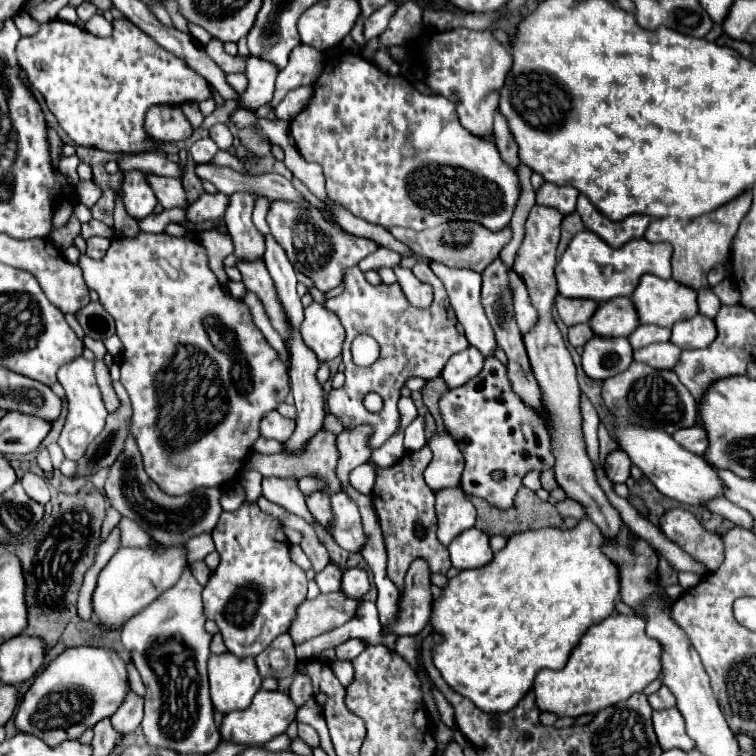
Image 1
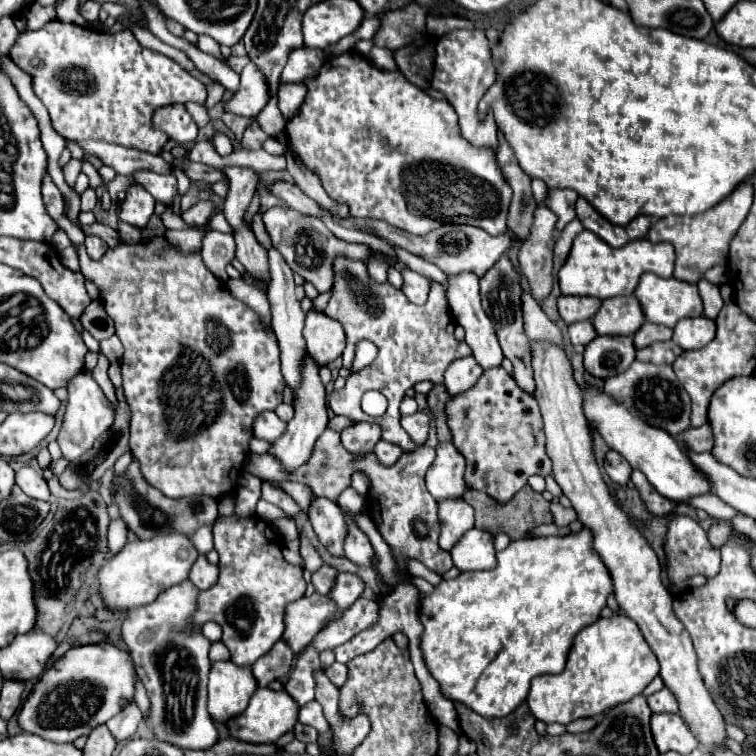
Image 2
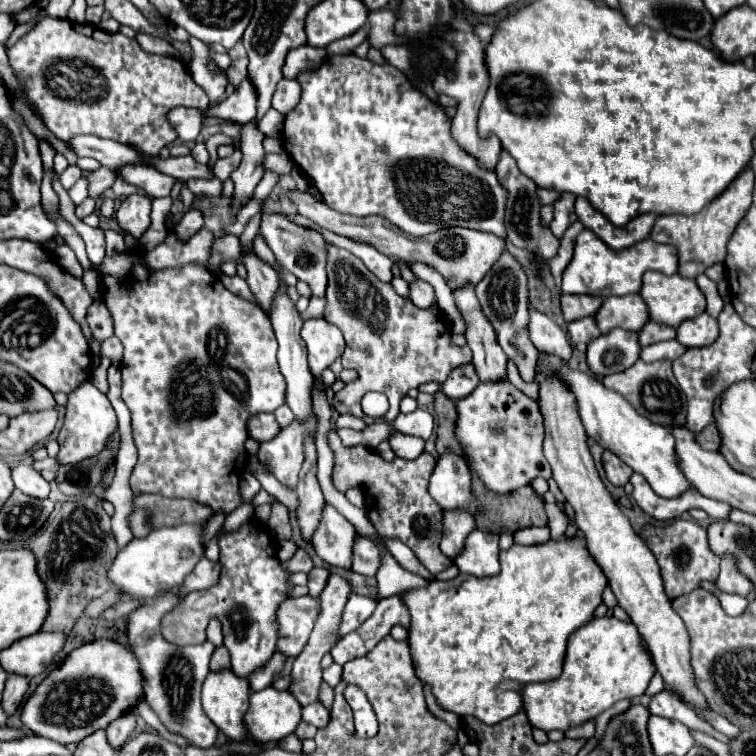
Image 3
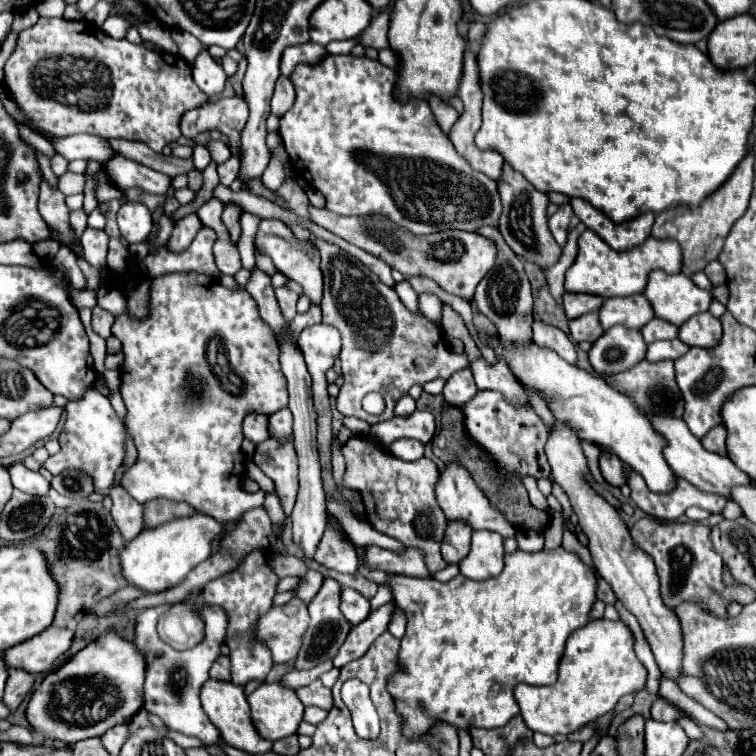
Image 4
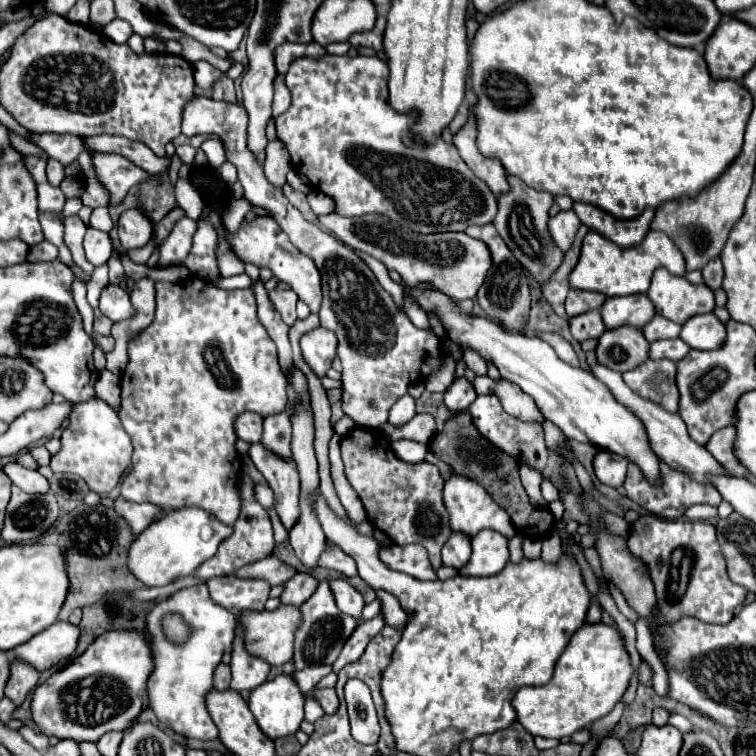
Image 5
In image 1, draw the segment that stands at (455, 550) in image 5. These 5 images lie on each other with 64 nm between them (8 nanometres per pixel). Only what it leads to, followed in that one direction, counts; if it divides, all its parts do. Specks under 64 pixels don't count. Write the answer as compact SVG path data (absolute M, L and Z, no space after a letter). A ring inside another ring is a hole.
M446 488L436 496L438 540L448 546L458 534L472 528L476 522L476 508L462 492L462 488Z

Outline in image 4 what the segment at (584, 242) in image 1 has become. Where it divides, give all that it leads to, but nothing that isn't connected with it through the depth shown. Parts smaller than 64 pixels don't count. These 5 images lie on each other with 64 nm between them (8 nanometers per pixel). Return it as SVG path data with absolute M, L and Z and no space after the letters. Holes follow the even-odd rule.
M586 230L578 240L578 258L566 272L566 292L586 292L604 298L610 296L632 296L644 292L648 284L648 274L652 270L664 270L668 274L678 274L682 270L682 248L674 240L658 240L650 236L644 244L618 252L612 250L598 234Z

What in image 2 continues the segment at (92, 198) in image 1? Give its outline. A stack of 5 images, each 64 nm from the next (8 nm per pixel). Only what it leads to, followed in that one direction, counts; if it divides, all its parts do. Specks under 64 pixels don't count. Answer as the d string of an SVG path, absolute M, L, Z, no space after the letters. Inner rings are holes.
M88 188L88 190L82 194L80 200L82 200L82 202L80 202L80 212L88 212L88 210L92 210L92 208L96 206L96 202L98 202L96 192L94 192L92 188Z

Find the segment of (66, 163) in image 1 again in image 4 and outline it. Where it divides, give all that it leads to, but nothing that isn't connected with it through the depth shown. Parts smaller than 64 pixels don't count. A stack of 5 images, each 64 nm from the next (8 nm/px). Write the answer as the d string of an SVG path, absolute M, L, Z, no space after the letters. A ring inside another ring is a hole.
M66 172L58 180L58 190L62 194L66 194L66 196L70 196L70 194L82 194L84 192L84 184L86 184L86 176L78 176L78 174Z

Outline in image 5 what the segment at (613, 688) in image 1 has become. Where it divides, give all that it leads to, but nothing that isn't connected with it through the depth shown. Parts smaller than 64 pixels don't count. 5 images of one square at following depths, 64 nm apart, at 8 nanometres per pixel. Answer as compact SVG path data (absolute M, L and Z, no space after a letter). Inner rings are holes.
M602 622L584 624L578 632L574 632L566 650L558 658L550 682L544 686L522 686L516 692L512 700L516 720L532 736L570 736L582 728L588 728L594 720L606 716L614 708L626 692L632 672L630 654L624 650L618 632Z

